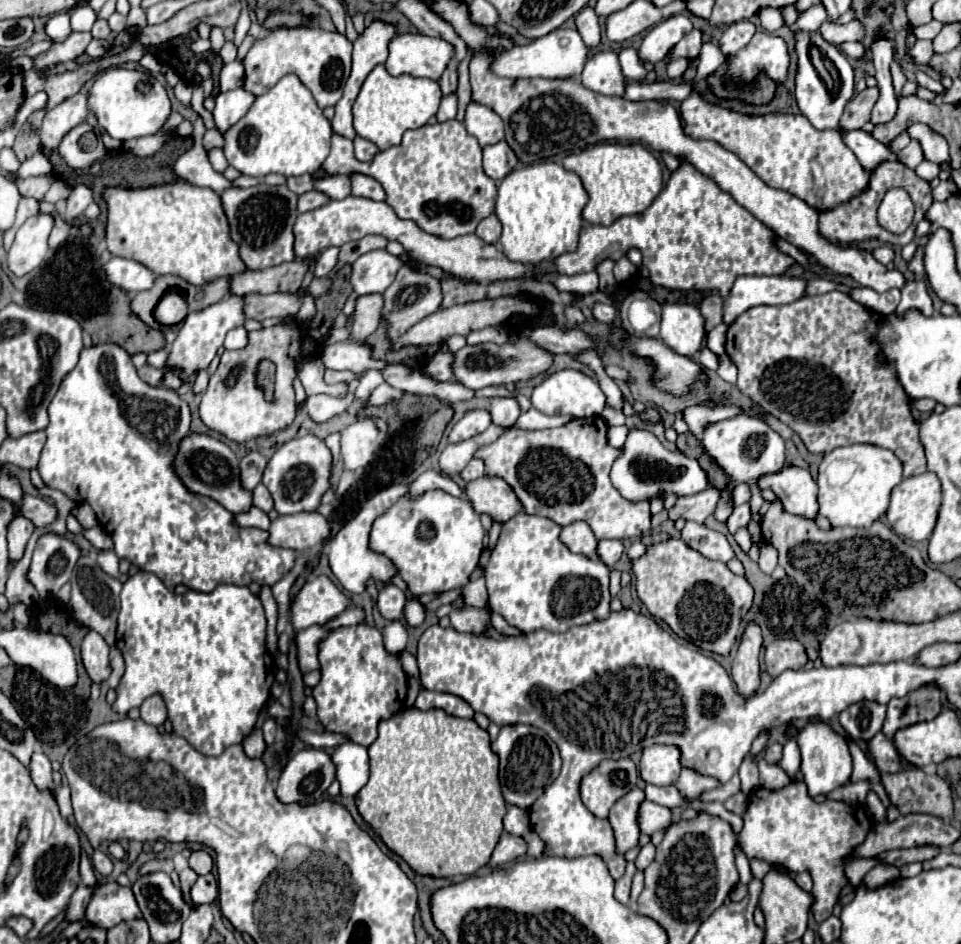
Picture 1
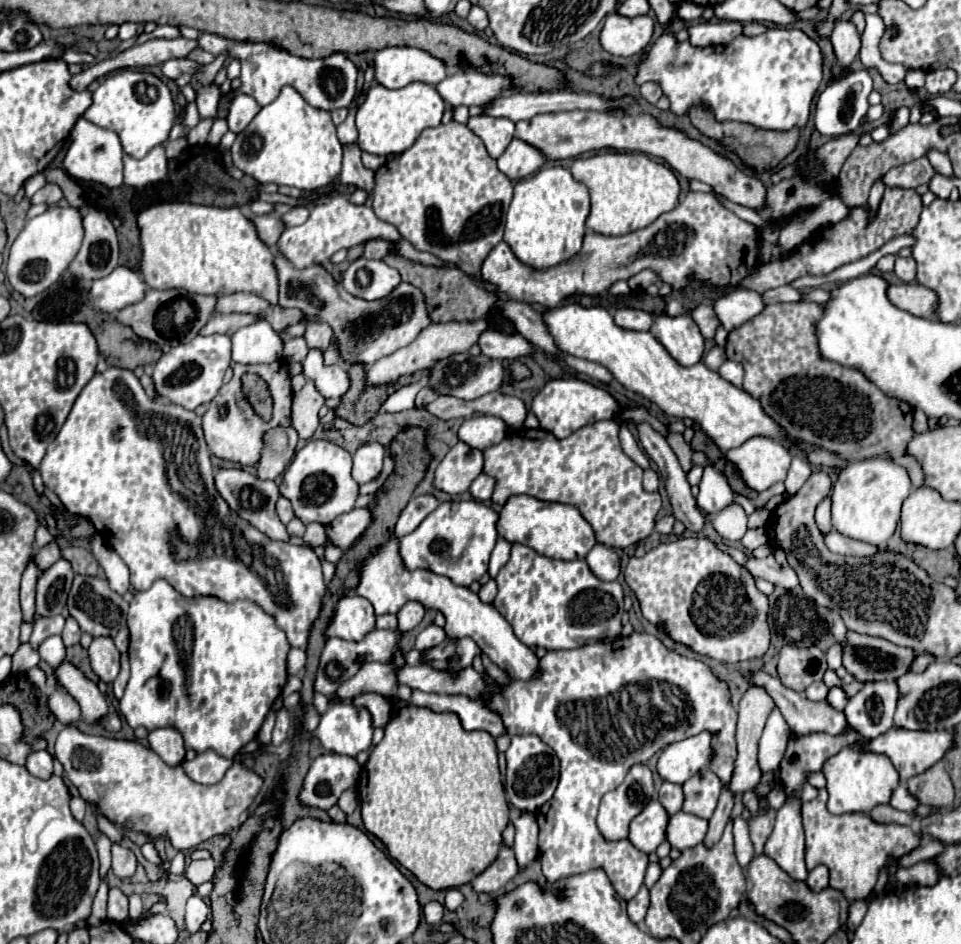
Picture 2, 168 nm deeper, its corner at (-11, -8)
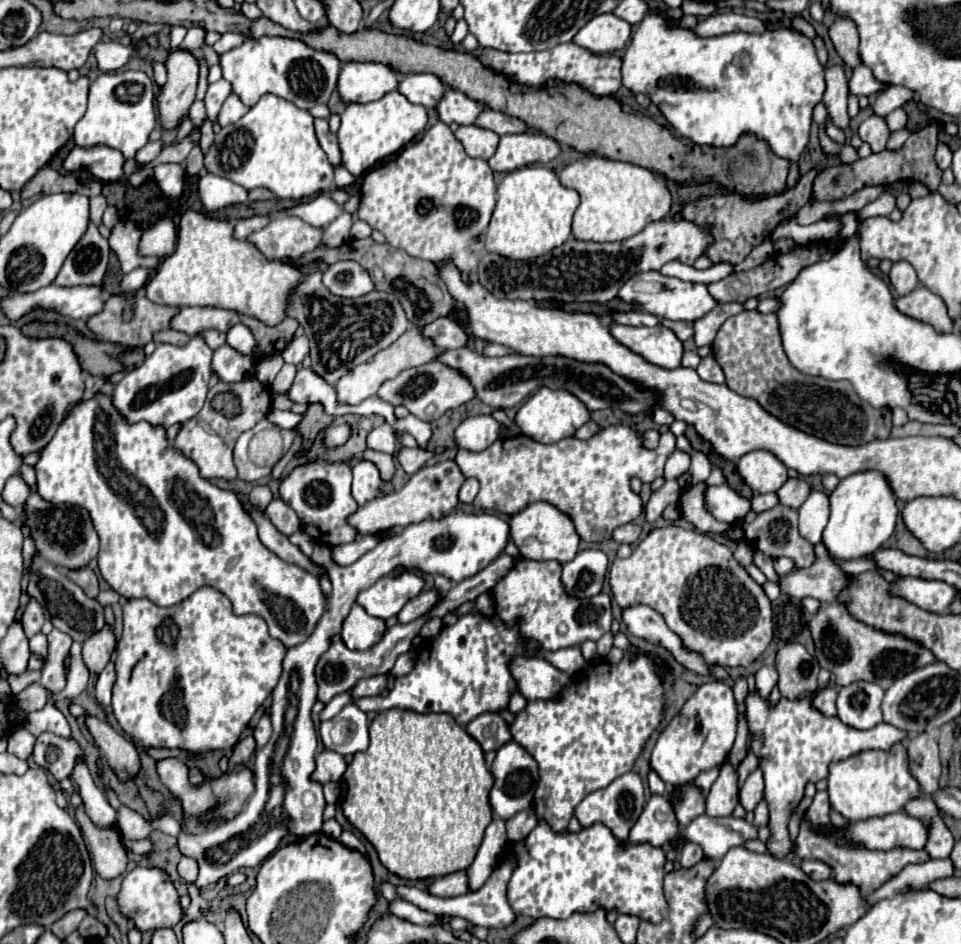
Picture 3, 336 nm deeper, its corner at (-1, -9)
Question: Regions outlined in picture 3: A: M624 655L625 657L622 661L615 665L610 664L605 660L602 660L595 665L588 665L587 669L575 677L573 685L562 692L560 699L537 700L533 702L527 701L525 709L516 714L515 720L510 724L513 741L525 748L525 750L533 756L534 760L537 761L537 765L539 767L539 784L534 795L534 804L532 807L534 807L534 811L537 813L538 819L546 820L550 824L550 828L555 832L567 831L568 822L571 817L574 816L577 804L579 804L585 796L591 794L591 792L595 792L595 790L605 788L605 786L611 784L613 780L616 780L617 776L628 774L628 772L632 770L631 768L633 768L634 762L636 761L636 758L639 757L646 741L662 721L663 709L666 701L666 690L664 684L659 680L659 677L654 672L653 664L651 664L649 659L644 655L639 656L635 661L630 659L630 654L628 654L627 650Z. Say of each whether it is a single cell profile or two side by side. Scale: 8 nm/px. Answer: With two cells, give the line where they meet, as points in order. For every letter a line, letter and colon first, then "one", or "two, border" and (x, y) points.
A: one

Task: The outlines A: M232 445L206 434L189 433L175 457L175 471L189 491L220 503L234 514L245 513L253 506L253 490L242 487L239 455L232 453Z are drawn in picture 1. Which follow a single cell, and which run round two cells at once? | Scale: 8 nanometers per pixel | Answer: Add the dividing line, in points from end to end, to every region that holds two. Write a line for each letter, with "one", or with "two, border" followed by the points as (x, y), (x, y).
A: one

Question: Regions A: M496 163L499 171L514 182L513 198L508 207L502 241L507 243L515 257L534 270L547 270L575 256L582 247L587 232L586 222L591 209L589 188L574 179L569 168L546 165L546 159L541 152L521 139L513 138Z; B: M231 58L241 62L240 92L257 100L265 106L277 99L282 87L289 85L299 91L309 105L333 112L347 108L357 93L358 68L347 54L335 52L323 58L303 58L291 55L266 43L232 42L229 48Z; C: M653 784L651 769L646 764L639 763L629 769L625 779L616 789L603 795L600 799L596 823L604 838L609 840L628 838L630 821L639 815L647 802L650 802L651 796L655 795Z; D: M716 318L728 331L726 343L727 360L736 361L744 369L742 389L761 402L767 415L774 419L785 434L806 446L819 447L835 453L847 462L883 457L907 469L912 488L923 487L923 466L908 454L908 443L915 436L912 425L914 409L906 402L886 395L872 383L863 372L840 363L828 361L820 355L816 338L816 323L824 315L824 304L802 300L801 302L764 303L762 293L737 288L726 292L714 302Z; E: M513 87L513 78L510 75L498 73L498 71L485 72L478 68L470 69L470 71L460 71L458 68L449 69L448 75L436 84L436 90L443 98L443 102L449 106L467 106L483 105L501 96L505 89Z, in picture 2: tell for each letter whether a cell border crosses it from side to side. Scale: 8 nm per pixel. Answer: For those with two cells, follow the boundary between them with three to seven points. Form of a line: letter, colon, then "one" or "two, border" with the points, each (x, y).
A: two, border (545, 164), (530, 175), (514, 182)
B: one
C: one
D: two, border (766, 304), (758, 314), (728, 332)
E: one

